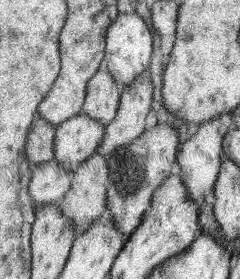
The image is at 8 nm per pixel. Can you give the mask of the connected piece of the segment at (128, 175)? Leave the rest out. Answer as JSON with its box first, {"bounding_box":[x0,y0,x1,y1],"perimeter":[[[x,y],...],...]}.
{"bounding_box":[108,123,181,240],"perimeter":[[[160,123],[147,129],[131,144],[119,147],[109,156],[110,183],[108,188],[108,210],[115,224],[129,240],[143,223],[146,210],[151,206],[153,195],[177,169],[177,158],[181,152],[179,130],[173,124]]]}

